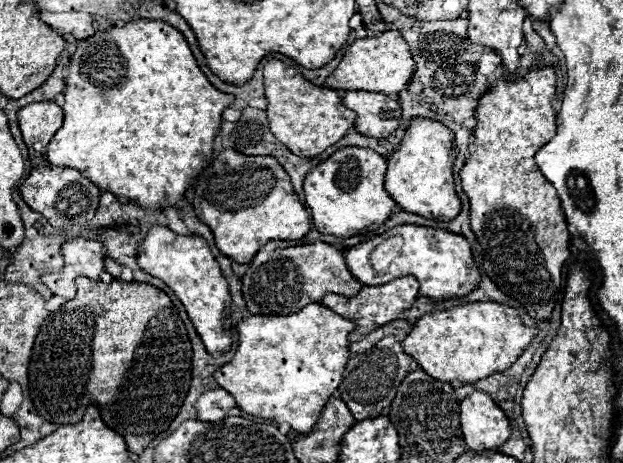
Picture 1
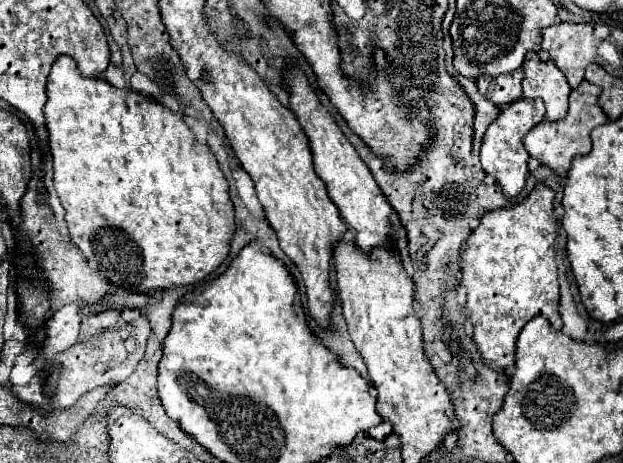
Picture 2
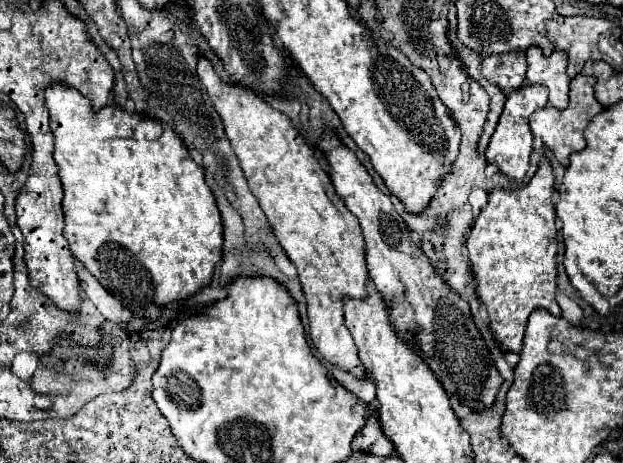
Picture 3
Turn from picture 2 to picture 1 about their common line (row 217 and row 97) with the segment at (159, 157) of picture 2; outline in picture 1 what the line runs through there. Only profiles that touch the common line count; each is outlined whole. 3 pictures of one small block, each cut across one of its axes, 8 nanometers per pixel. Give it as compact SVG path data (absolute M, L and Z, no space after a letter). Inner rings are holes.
M130 20L124 26L112 26L110 30L96 30L94 36L84 38L78 42L76 52L70 56L70 66L68 66L68 76L66 76L66 104L62 106L64 110L64 124L48 144L48 162L54 166L66 166L66 168L76 168L84 176L88 176L100 190L108 190L116 196L128 198L132 202L138 202L144 208L166 208L166 206L176 206L180 198L184 198L184 192L188 186L194 184L198 174L214 160L212 152L212 142L220 130L222 124L222 110L226 110L232 102L232 94L224 94L216 90L208 78L202 74L202 70L196 64L196 58L192 50L188 48L188 42L176 28L166 24L164 20Z

